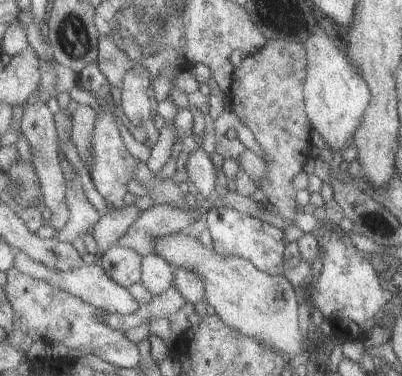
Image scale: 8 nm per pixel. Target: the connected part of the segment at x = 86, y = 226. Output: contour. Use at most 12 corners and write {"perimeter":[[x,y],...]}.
{"perimeter":[[81,177],[68,183],[70,221],[54,238],[71,242],[91,233],[101,215]]}

